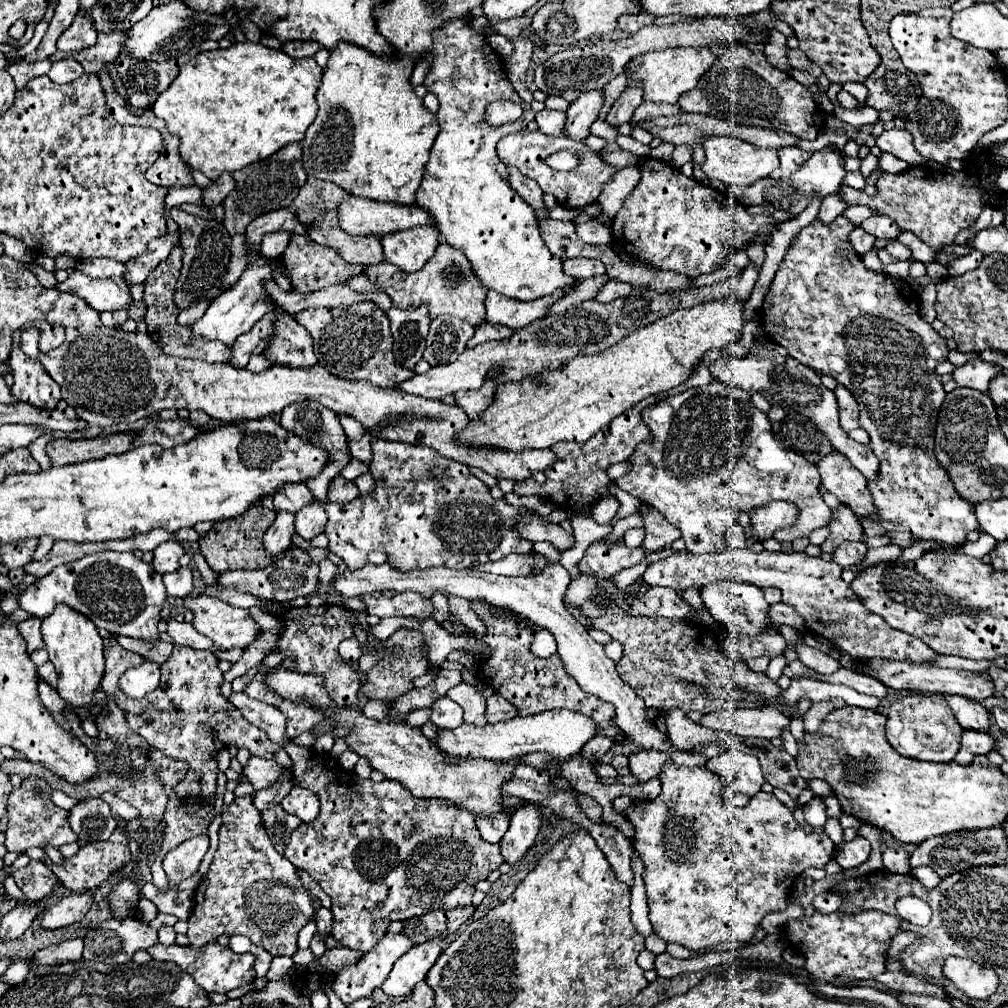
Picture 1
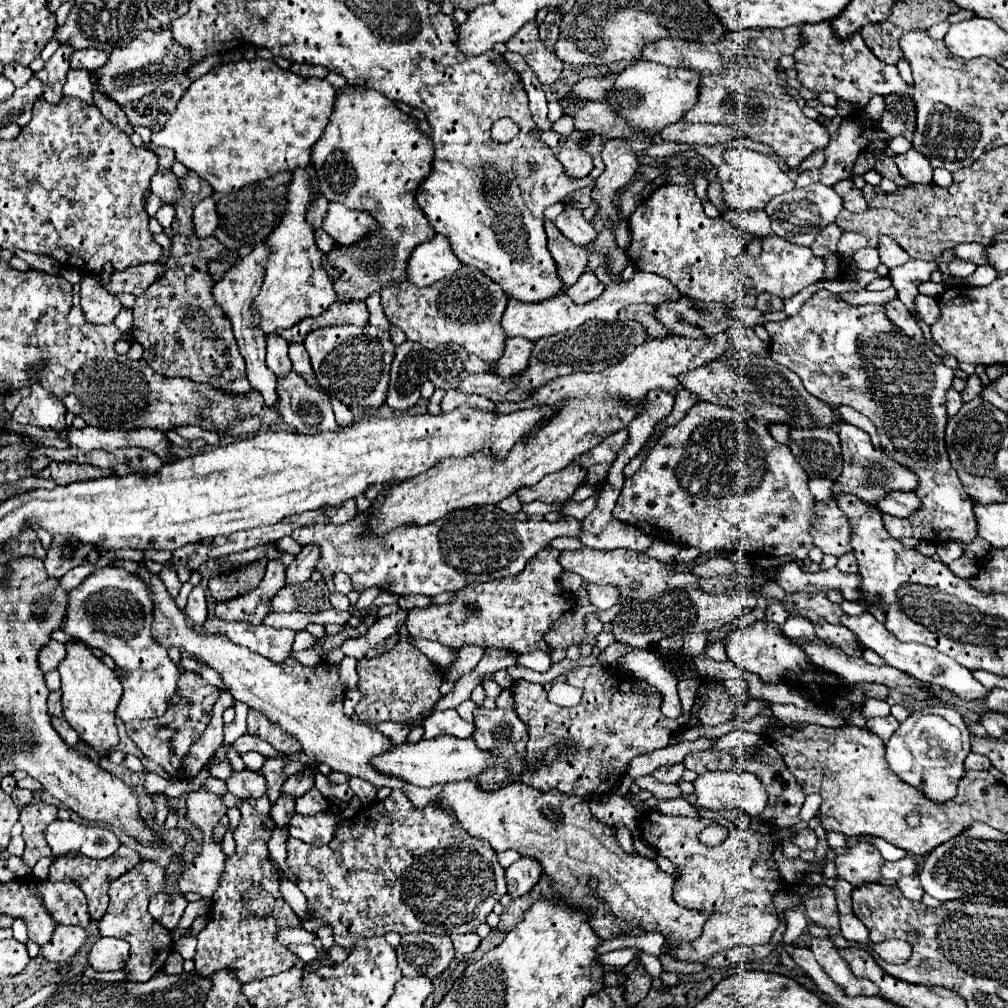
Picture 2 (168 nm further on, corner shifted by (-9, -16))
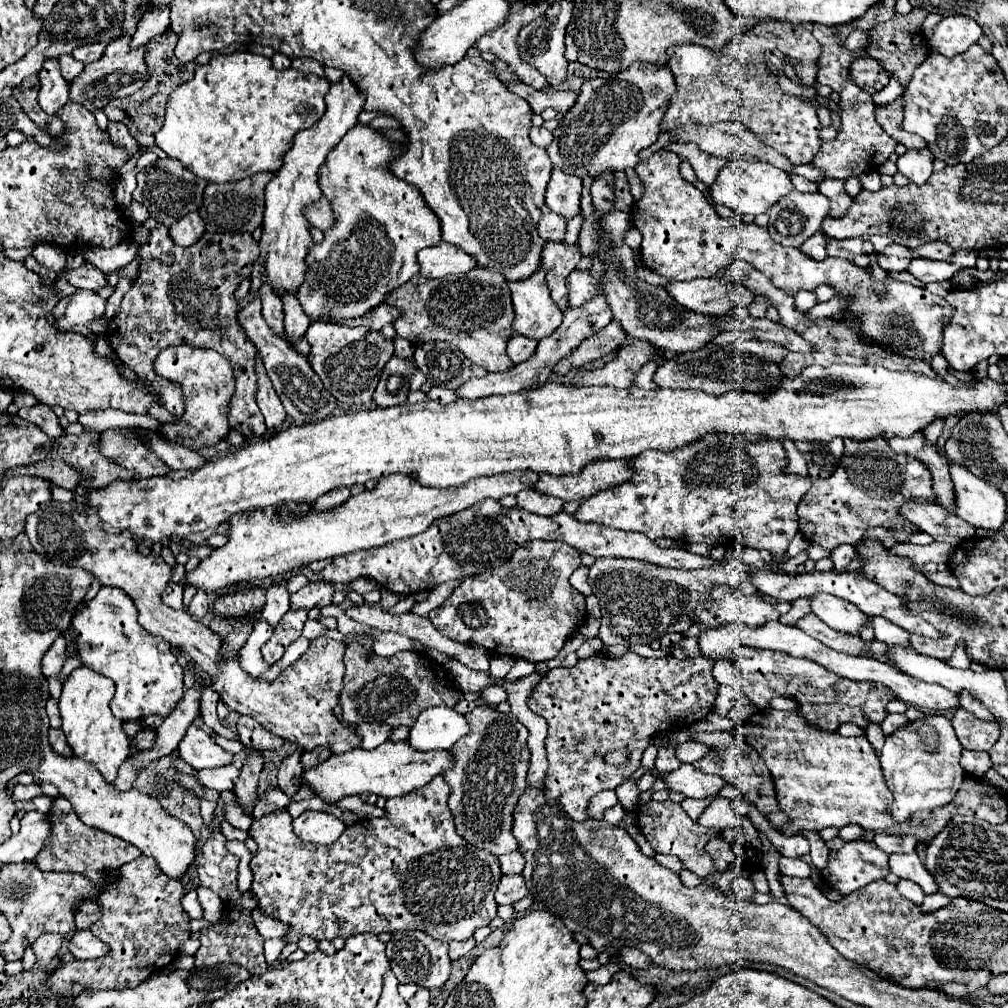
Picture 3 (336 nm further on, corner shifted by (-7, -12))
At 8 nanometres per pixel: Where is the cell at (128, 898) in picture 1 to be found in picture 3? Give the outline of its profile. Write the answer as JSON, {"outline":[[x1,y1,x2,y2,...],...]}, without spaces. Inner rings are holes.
{"outline":[[140,856,134,862,124,864,118,870,118,880,114,880,114,884,110,884,110,888,106,888,106,892,102,892,102,896,98,896,96,904,102,908,102,916,100,916,98,922,94,922,94,926,90,926,90,932,110,946,110,954,104,956,104,958,86,960,86,962,74,960,72,966,60,964,54,970,54,974,48,978,48,986,62,998,60,1006,66,1004,78,992,82,992,84,988,112,988,112,990,134,988,140,982,144,982,148,976,152,976,154,972,170,966,174,962,174,958,178,956,180,944,190,934,188,924,182,916,182,912,184,912,182,904,180,904,182,896,184,896,184,888,180,884,180,880,166,876,158,868,158,864,154,864,154,860]]}

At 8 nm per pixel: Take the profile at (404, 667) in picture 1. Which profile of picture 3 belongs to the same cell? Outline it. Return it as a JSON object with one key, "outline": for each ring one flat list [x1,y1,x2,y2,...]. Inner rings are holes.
{"outline":[[350,642,346,646,344,664,346,674,340,704,344,708,344,722,354,726,362,722,386,722,392,728,412,726,426,708,454,706,460,696,448,676,448,670,422,652,406,650,382,658,366,650,362,644]]}

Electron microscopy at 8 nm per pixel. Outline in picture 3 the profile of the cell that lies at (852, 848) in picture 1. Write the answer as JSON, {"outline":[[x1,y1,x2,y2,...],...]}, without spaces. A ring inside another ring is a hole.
{"outline":[[914,852,912,854,892,854,890,856,890,870,898,878,914,880,916,884,922,886,922,890,926,894,932,894,932,892,938,890,938,884,934,882,934,878,928,874,928,870,920,862,918,854,914,854]]}

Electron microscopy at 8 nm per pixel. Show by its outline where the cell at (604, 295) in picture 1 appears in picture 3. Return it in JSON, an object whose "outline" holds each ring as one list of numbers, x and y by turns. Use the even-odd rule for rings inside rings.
{"outline":[[584,180,582,200,580,200,584,224,578,236,578,246,582,248,582,256,598,254,606,262,608,266,606,298,614,318,622,322,624,330,632,338,650,340,658,348,664,348,670,352,690,352,690,350,702,348,718,334,716,328,710,328,710,316,686,310,676,300,672,300,662,286,650,286,634,276,636,256,634,256,634,250,630,250,622,240,624,232,630,228,630,214,620,210,608,212,608,214,596,212,590,200,590,186,592,186,592,180]]}

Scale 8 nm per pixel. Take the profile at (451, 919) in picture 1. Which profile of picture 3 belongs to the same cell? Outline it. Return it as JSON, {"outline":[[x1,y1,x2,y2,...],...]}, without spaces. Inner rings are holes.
{"outline":[[470,938,464,942,448,942,448,946,450,946,450,960,458,960,460,956,464,956,466,952,470,952,476,946,476,940]]}

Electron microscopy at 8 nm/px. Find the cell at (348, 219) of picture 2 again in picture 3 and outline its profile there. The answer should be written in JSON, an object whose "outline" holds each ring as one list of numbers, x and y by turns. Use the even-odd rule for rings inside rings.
{"outline":[[320,198,312,206,304,208,304,216,312,226,320,228,322,232,326,232,326,228,330,228,330,224,334,224,334,214,332,214,332,208,330,208,330,200,326,200,326,198]]}

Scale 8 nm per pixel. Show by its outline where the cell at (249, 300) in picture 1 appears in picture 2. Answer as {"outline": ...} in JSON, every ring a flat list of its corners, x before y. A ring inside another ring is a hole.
{"outline":[[310,162,308,168,296,168,292,172,286,196,288,206,278,228,274,228,264,242,270,248,270,256,266,258,264,284,254,304,260,308,260,328,266,334,280,328,292,328,292,324,298,324,308,316,320,316,324,308,338,302,332,282,322,268,322,252,314,240,314,226,306,220,306,212,314,202,314,194,318,194,318,178]]}

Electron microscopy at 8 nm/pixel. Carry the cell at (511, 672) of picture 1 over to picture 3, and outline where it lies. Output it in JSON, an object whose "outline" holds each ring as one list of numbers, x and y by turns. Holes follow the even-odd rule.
{"outline":[[600,652,586,660,578,660,572,668,558,666,550,670,528,696,528,708,548,722,548,772,544,776,542,790,546,798,560,802,574,820,586,820,590,798,602,790,614,790,618,784,628,780,640,768,642,752,650,746,650,740,654,740,656,734,666,734,668,730,676,732,680,726,688,728,712,712,718,690,712,666,714,662,710,658,642,658,634,652,628,652,622,658,612,658],[614,750,626,750,628,760,620,766,608,764,604,756]]}

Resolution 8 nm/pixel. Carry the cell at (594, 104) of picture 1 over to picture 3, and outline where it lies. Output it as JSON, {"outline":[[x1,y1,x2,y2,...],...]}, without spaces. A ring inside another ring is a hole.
{"outline":[[554,168,546,188,546,206,564,218,572,218,580,212,580,192,582,180,578,180,578,176,570,176,560,168]]}

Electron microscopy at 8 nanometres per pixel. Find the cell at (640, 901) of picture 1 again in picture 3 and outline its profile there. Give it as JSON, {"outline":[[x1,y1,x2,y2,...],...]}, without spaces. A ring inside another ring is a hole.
{"outline":[[616,804,604,812,604,820,610,824,620,824,624,820,624,816,626,816,626,812,624,812,622,804]]}

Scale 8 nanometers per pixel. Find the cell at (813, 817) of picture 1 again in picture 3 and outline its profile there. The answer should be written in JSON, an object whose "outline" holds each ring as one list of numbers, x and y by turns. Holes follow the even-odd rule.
{"outline":[[766,818,766,838,776,846,776,850,782,856,788,856,788,858,800,858,800,856,804,856,804,854,810,852,808,838,804,838,802,834,786,836,784,832,776,830,768,818]]}

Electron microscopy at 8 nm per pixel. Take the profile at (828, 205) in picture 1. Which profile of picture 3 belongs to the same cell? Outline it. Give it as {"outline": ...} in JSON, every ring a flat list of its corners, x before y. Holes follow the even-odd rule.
{"outline":[[818,230,814,236,810,236,810,238,800,246,800,250,802,250,804,254,808,254,810,258,814,258,814,260,824,260,824,258,828,256,826,244,828,244,828,236]]}

